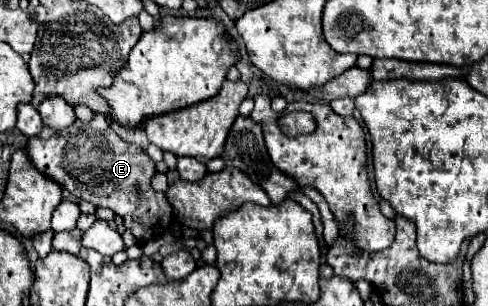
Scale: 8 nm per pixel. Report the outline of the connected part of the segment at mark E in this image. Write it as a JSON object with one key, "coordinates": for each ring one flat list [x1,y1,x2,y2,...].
{"coordinates":[[94,113,90,121,76,119,68,129,60,131,44,125,36,137,28,139,26,153,42,175,68,189,80,201,108,207,120,215,138,243,150,241,158,231,168,229,172,223,172,207,166,195,154,191,150,185,156,163,146,151,120,139,102,113]]}

